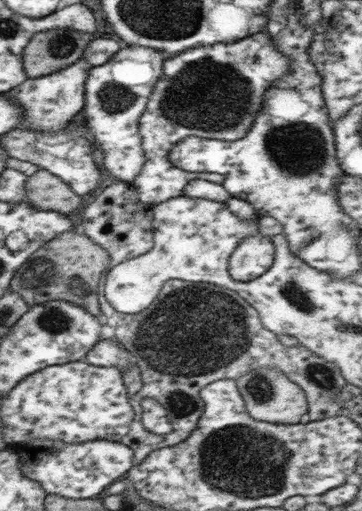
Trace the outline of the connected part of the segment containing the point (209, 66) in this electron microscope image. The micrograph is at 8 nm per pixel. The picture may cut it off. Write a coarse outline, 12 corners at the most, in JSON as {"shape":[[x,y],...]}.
{"shape":[[270,34],[164,61],[132,183],[153,206],[187,183],[184,138],[241,140],[271,85],[292,73]]}

